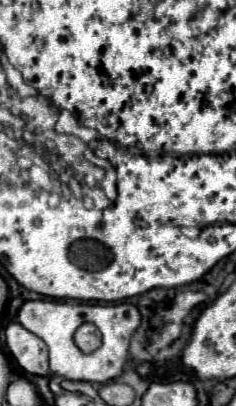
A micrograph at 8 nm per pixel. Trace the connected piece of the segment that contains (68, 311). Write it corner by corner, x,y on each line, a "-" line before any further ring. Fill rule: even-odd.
26,301
18,313
18,321
38,335
40,339
46,341
50,349
50,371
54,375
60,375
64,379
72,381
90,381
90,383
106,383
124,373
124,365
128,365
128,345
130,345
130,333
128,333
128,321
138,321
140,313
134,305
130,303
120,303
120,305
98,305
98,303
58,303
58,301
-
90,321
102,331
102,345
92,351
92,353
82,353
78,345
74,343
74,333
76,329
84,323

